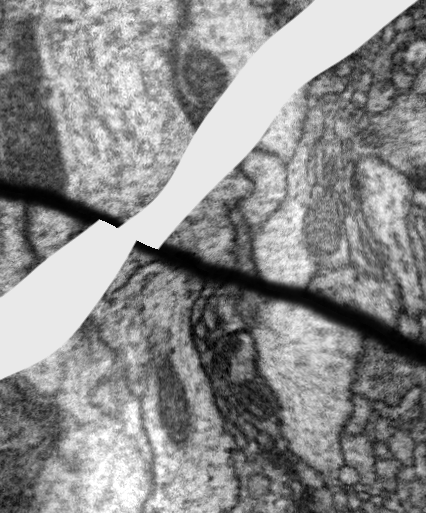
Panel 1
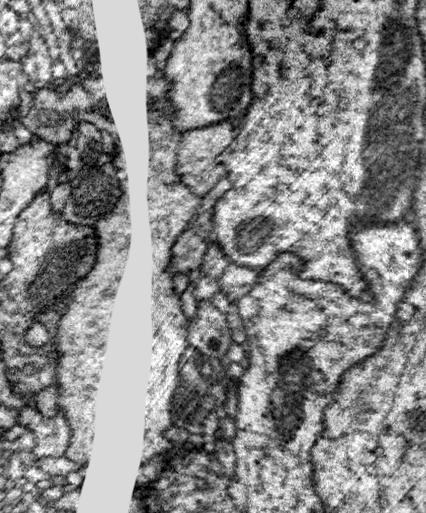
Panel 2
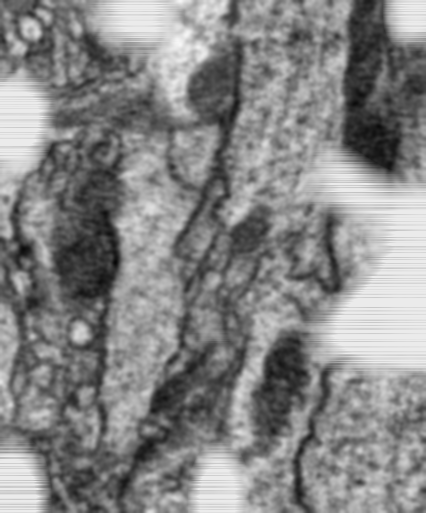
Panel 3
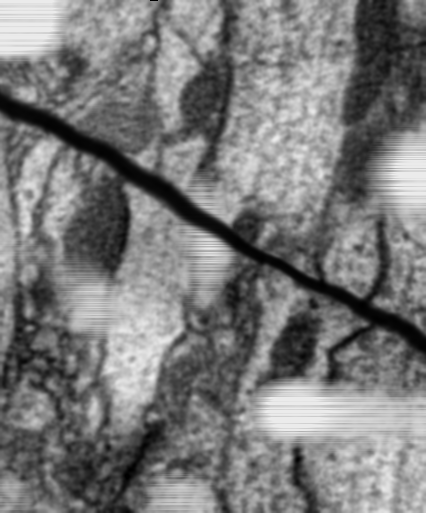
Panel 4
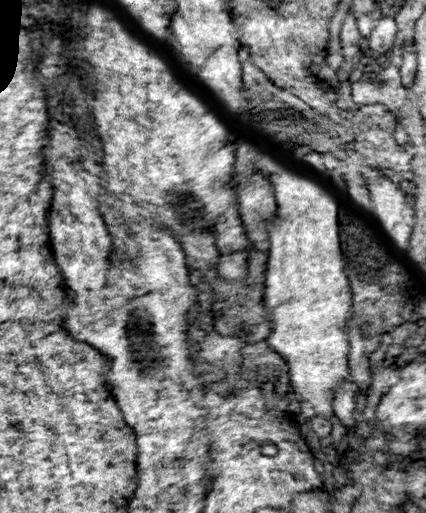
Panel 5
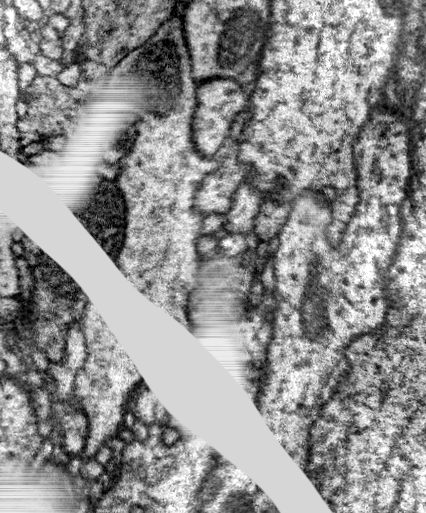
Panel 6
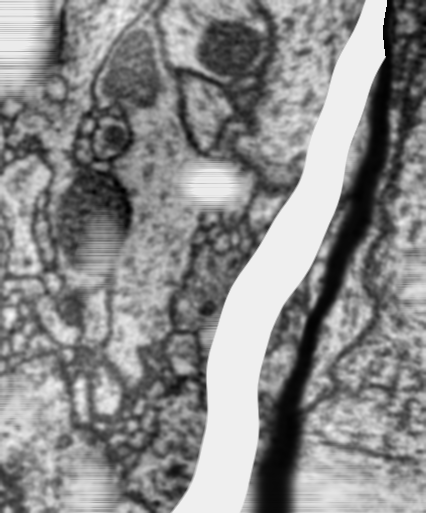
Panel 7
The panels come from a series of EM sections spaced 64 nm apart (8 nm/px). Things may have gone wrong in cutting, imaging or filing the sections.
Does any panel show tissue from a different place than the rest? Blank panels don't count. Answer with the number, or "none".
none

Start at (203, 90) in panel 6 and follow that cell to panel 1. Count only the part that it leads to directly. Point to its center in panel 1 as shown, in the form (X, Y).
(269, 194)

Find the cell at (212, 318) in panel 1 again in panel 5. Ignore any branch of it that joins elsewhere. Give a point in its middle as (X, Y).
(236, 308)

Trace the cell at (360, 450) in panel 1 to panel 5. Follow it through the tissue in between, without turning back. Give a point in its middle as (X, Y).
(346, 397)

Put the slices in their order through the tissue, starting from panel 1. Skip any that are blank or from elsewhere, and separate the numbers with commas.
1, 2, 3, 4, 5, 6, 7

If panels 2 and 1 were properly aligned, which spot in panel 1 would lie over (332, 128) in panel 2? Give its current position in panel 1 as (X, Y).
(94, 139)

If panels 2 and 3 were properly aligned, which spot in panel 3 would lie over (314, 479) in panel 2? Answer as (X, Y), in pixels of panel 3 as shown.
(300, 487)

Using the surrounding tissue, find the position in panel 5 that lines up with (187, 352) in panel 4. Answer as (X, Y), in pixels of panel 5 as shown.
(263, 359)

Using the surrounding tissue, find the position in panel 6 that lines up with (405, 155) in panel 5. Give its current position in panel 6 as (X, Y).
(20, 123)

